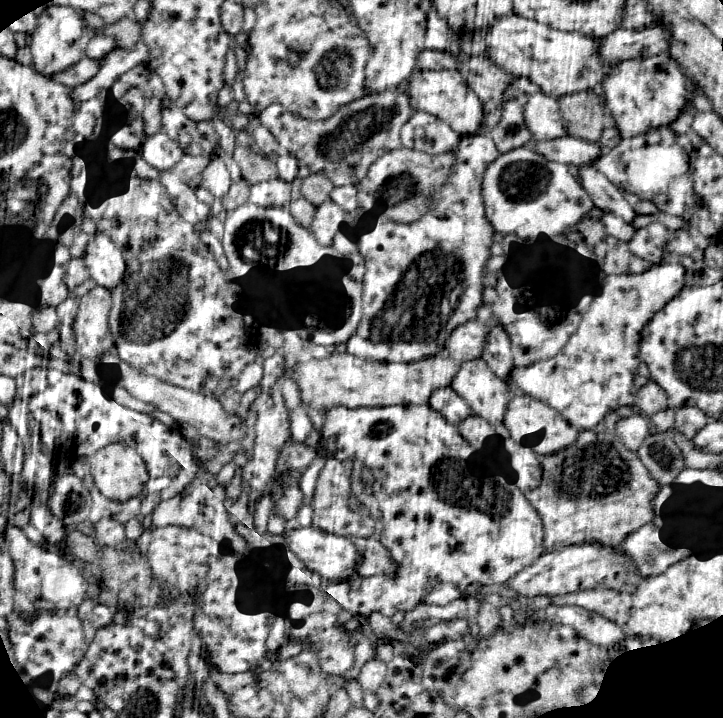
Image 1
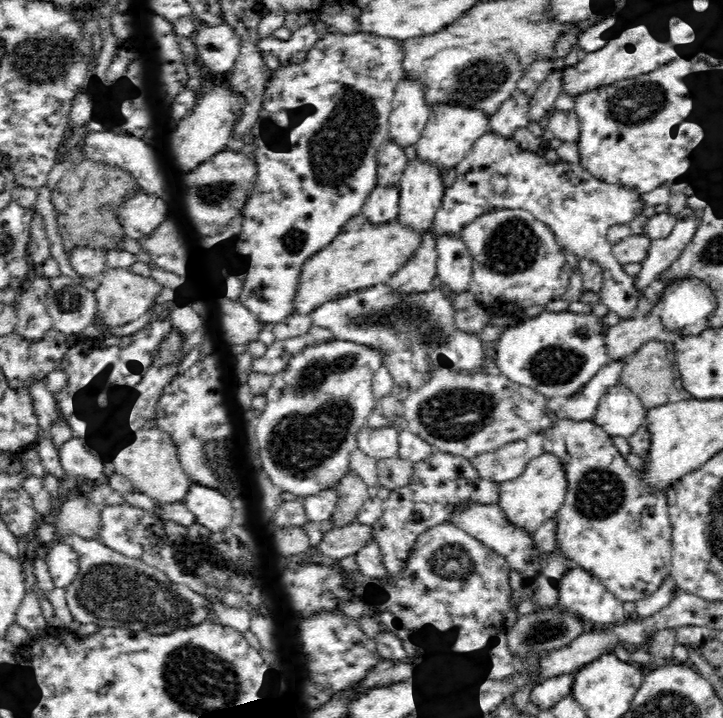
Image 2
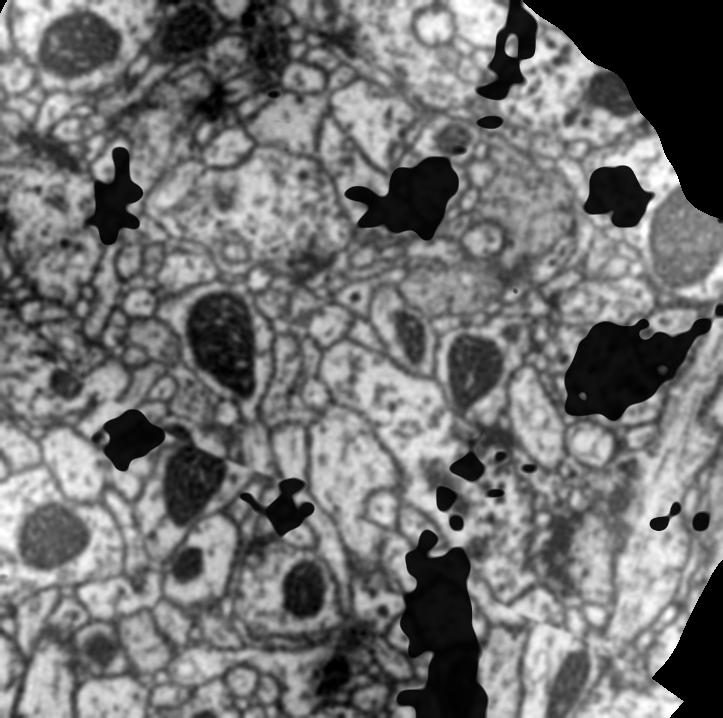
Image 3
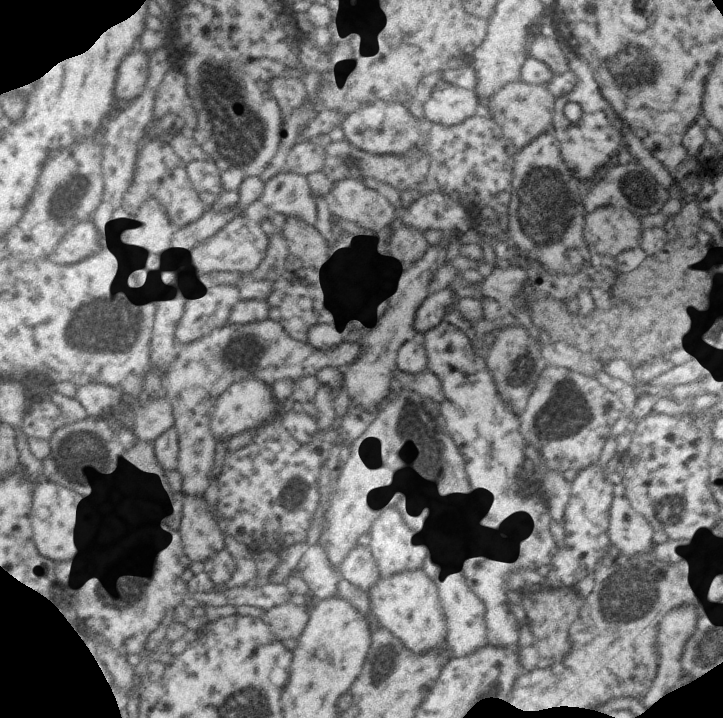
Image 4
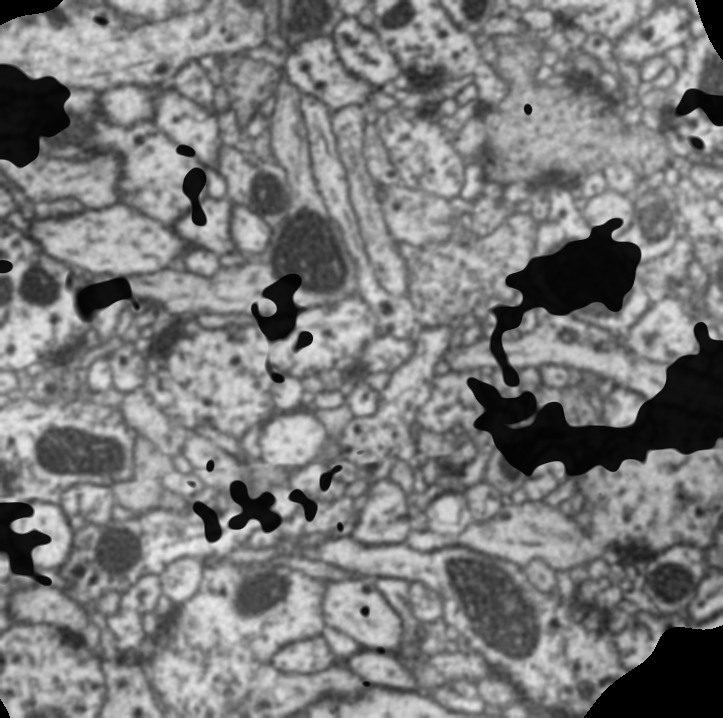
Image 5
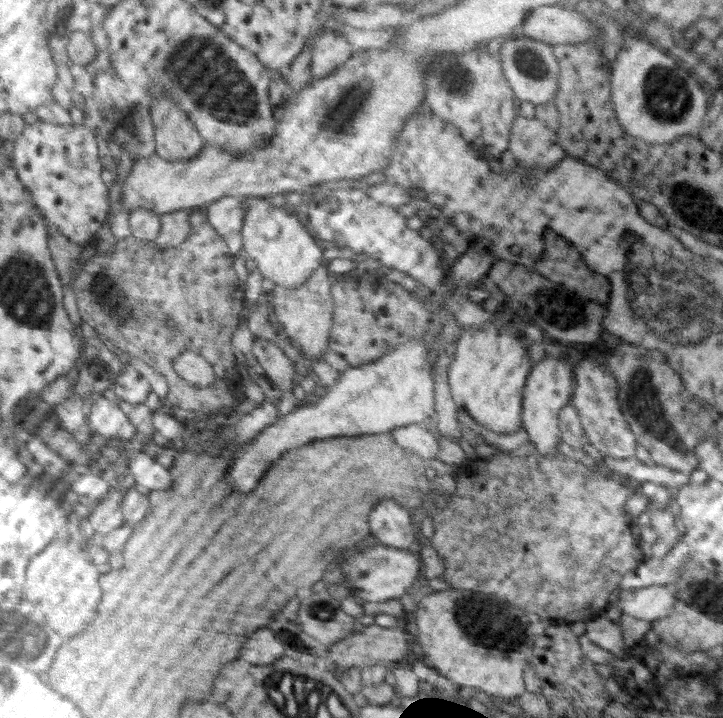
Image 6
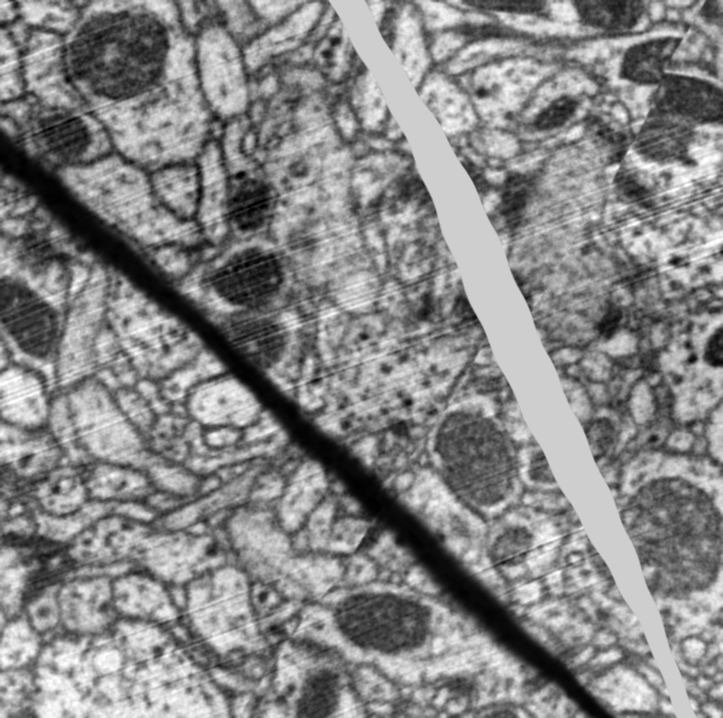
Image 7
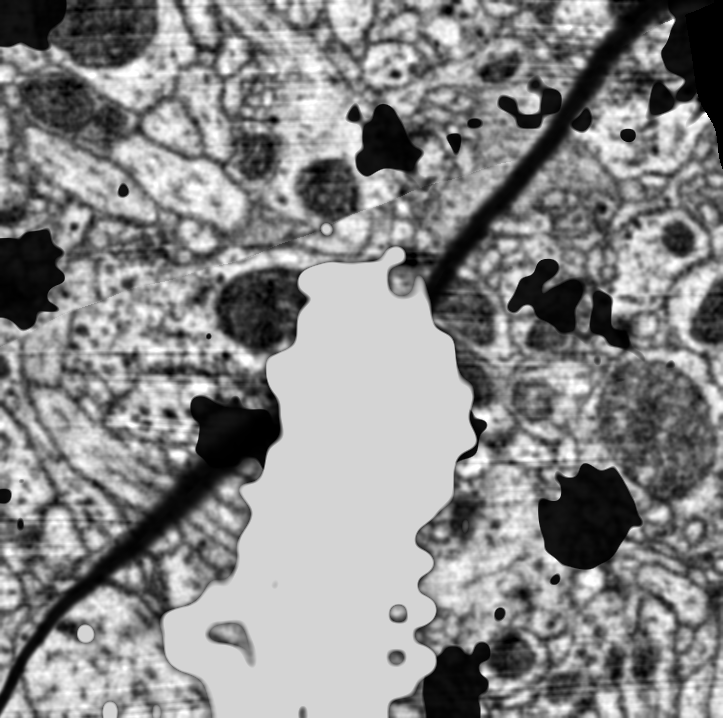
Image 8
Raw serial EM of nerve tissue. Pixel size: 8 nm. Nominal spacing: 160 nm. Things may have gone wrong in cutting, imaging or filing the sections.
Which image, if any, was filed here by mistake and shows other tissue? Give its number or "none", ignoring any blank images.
6

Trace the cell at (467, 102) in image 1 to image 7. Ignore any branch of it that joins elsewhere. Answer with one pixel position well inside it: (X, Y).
(217, 608)

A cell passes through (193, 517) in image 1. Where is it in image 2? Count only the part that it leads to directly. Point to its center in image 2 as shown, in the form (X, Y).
(171, 245)

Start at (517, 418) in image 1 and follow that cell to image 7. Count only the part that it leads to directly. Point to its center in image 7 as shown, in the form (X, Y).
(134, 64)

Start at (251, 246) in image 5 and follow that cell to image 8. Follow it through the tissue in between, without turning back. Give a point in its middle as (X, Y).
(198, 88)

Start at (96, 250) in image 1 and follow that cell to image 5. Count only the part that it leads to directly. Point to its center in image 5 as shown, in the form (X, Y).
(624, 411)

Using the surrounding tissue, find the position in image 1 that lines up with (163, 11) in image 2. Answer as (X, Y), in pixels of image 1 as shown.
(376, 665)

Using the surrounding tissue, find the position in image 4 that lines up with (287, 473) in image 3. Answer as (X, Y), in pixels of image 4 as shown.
(352, 412)

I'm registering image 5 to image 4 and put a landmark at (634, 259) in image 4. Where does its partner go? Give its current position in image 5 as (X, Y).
(599, 175)

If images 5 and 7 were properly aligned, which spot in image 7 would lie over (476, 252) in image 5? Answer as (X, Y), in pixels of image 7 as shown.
(418, 357)

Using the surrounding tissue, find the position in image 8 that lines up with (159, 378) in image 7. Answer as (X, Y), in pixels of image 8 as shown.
(143, 403)

